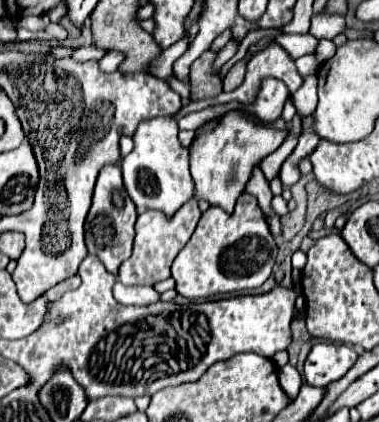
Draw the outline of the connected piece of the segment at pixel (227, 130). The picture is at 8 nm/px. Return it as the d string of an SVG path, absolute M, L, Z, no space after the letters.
M236 111L226 113L214 131L198 135L190 145L190 173L196 183L196 197L210 201L210 205L222 207L226 213L232 213L238 195L250 179L252 167L256 167L266 155L274 153L282 145L286 133L288 129L278 131L272 127L254 125Z

